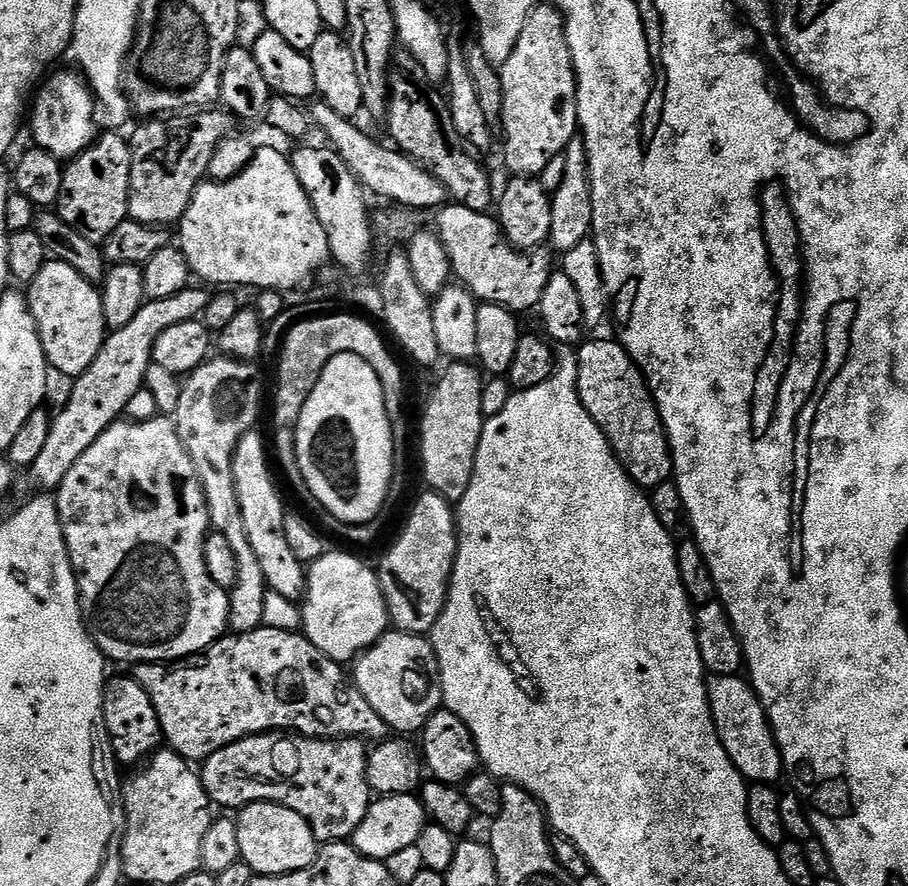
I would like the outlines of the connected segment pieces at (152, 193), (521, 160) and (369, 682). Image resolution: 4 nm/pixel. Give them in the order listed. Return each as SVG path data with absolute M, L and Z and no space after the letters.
M200 110L195 114L176 114L171 118L148 118L130 136L132 173L128 191L131 219L153 226L172 226L184 217L192 195L205 183L210 158L219 144L233 135L233 117L227 111Z
M537 3L526 18L526 26L522 26L522 34L518 34L518 42L514 42L514 54L498 68L502 84L499 123L504 124L504 164L513 177L539 177L550 158L561 155L578 136L576 71L566 42L564 15L548 4Z
M389 630L385 632L377 644L370 646L360 653L354 661L354 683L356 688L374 706L374 710L386 723L389 729L396 734L408 734L404 732L419 733L425 721L430 719L437 709L441 707L440 698L440 671L436 661L436 652L432 648L431 639L424 636L415 636L413 632L401 632Z

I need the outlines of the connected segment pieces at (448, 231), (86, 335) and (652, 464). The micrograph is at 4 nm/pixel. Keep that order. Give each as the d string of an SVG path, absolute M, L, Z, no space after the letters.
M455 202L439 209L435 216L434 228L452 263L453 277L480 304L497 304L517 314L528 312L531 308L533 311L539 305L542 290L546 290L546 282L554 271L551 251L512 247L501 232L499 219L495 215L475 212Z
M49 259L42 270L38 270L38 278L27 285L26 295L49 369L69 378L80 376L88 369L90 362L98 358L104 345L106 325L101 289L93 281L78 274L74 266L66 266L66 262L61 260Z
M585 339L579 345L578 351L575 353L576 389L580 395L582 406L586 406L590 418L594 418L594 422L598 422L598 426L606 434L608 441L612 443L612 450L620 460L620 465L627 470L630 479L639 488L651 490L651 488L656 488L659 484L666 483L667 480L669 483L673 479L672 450L668 447L668 436L664 433L660 412L656 409L656 403L652 401L652 392L644 381L643 372L630 358L628 351L620 345L619 339L611 339Z

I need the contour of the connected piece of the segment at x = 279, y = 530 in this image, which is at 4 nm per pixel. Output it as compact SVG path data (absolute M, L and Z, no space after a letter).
M256 430L247 432L238 442L236 453L232 455L232 469L242 522L246 526L246 538L250 538L254 554L258 554L258 562L262 566L262 574L269 589L286 598L299 601L306 587L306 568L300 563L294 550L290 550L290 542L286 542L286 509L280 501L279 494L276 493L276 484L268 473L268 452L264 449L264 440L258 433Z

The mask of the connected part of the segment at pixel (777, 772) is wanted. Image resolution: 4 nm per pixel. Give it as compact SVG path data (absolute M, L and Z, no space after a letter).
M709 675L706 683L716 733L726 754L730 754L730 762L734 762L745 781L775 785L776 779L784 772L784 763L780 757L780 747L776 744L776 735L772 733L772 723L768 721L762 702L757 698L751 683L743 675Z

